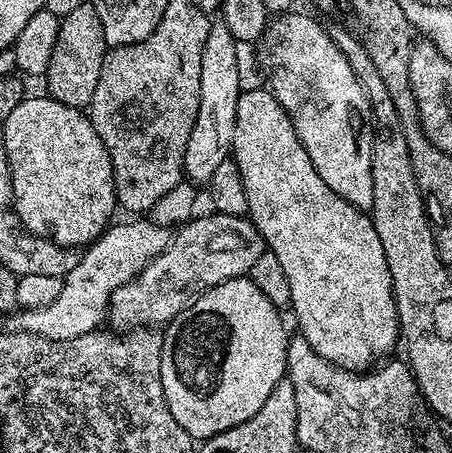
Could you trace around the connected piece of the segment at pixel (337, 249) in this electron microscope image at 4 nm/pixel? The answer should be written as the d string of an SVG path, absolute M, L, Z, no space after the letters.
M261 85L251 91L243 91L238 96L232 158L240 171L240 177L246 190L246 200L248 201L246 215L250 222L256 225L265 250L276 253L276 257L280 261L280 266L284 269L284 277L288 277L288 290L292 293L289 310L291 312L294 311L294 319L298 322L299 329L302 330L299 331L301 338L306 339L308 345L312 345L314 352L320 357L324 357L324 361L328 361L334 367L359 373L371 370L379 361L385 360L391 354L389 351L394 346L399 346L400 343L398 310L396 309L396 301L394 300L392 273L388 269L388 261L384 257L384 245L380 245L380 233L376 233L373 218L363 208L354 207L348 201L344 201L344 197L332 193L332 189L328 189L328 185L324 185L324 177L320 177L320 173L316 173L316 169L312 165L312 161L308 157L304 145L298 139L298 134L294 132L294 126L288 117L288 113L276 101L274 94L265 86Z

